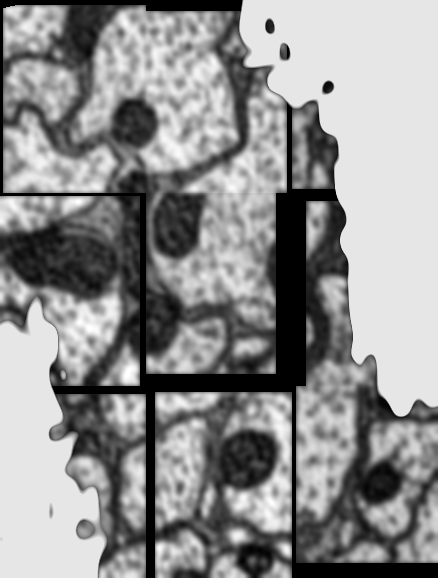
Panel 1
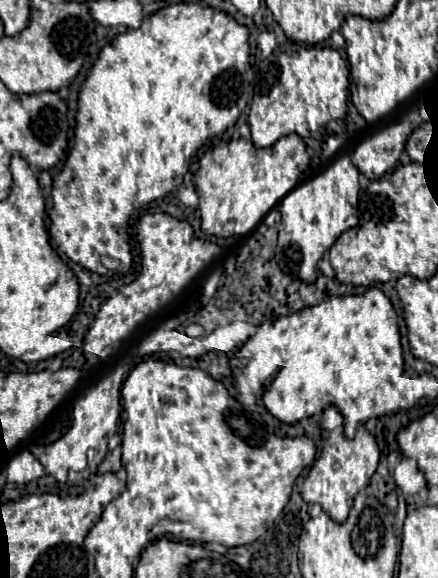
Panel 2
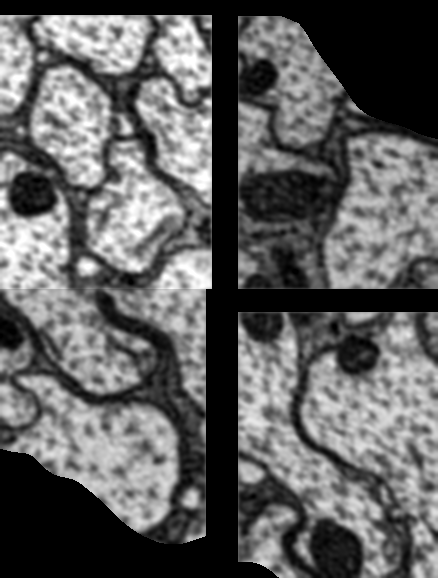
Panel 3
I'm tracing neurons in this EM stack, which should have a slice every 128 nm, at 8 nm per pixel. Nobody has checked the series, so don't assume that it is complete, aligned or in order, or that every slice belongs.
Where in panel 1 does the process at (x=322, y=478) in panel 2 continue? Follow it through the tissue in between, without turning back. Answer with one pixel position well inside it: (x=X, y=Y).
(x=52, y=88)

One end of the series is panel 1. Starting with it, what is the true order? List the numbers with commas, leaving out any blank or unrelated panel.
1, 3, 2

